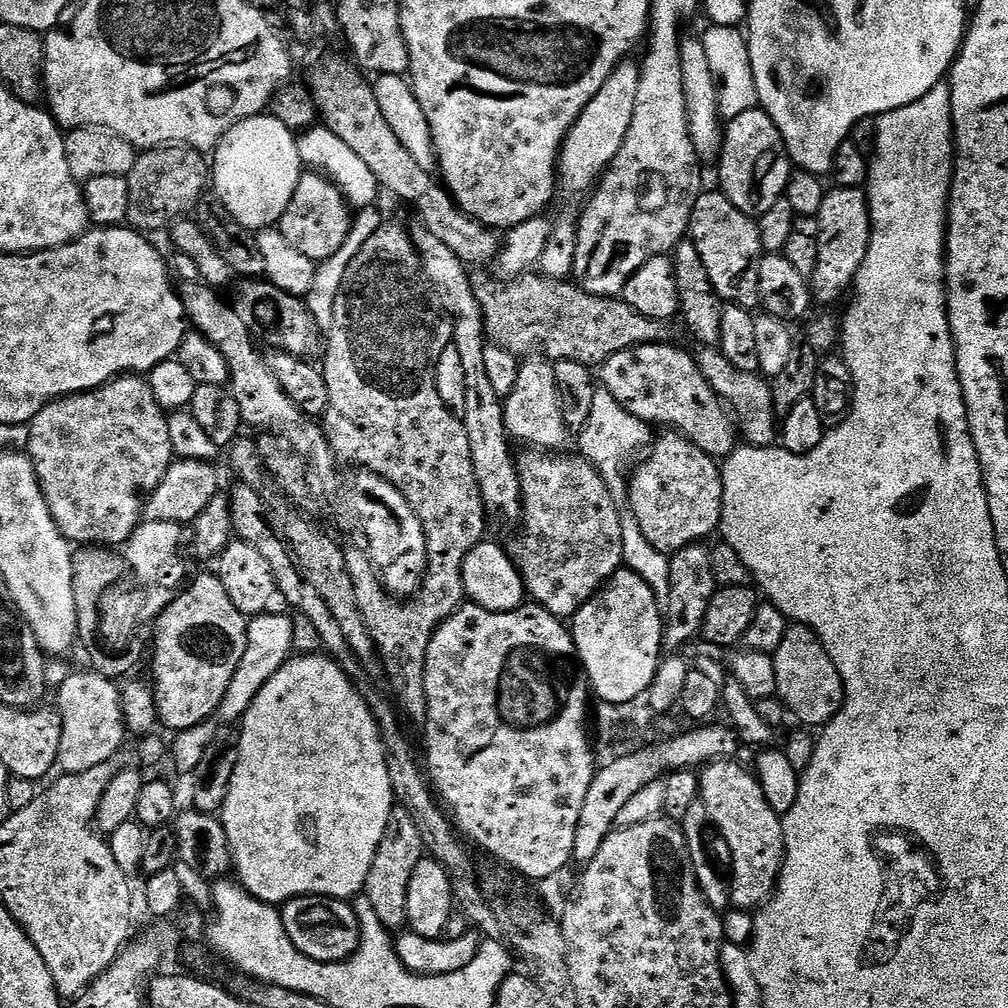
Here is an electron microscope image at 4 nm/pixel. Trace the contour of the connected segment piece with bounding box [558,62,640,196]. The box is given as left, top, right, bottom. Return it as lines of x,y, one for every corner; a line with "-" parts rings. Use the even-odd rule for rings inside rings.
622,62
610,78
594,94
594,98
582,110
582,114
568,131
568,137
560,148
558,161
558,184
574,195
591,193
599,179
614,162
618,150
622,150
622,142
626,142
626,130
630,130
630,122
634,122
634,106
638,99
638,82
640,81
640,64

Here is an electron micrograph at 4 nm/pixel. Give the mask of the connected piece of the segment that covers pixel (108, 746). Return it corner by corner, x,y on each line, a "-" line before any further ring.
95,670
73,671
59,684
58,692
58,711
62,718
62,746
58,761
61,773
90,770
90,766
106,762
120,748
125,747
124,705
117,681
108,680

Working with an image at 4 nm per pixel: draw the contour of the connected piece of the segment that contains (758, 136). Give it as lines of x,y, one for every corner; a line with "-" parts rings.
757,106
738,114
738,118
727,121
723,129
724,142
720,146
718,165
720,164
719,191
742,210
742,214
759,218
774,206
788,191
788,178
794,168
784,149
784,139
774,126
770,114

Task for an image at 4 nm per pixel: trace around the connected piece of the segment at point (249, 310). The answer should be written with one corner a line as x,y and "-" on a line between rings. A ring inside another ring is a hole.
244,278
239,283
235,285
236,313
238,318
242,318
246,330
250,330
250,334
255,336
261,345
269,344
269,349
305,358
321,355
322,329
301,297
286,294
286,290
278,290
278,286
269,284
264,278

